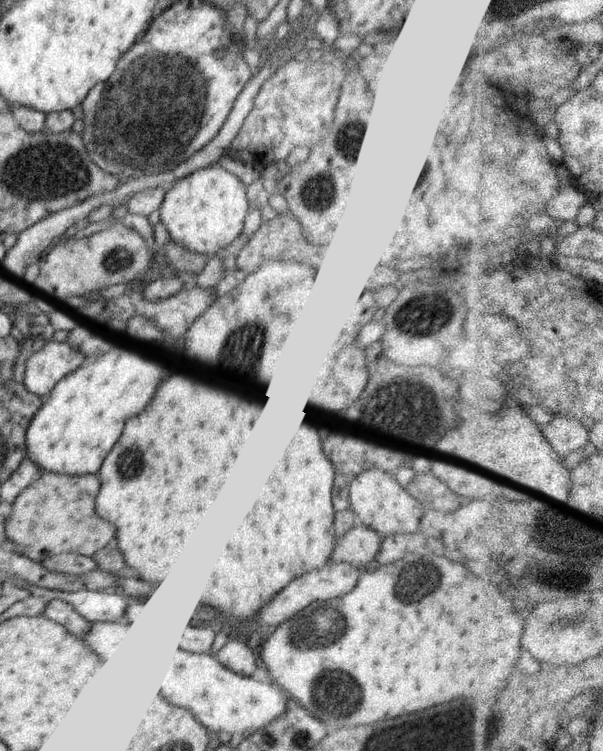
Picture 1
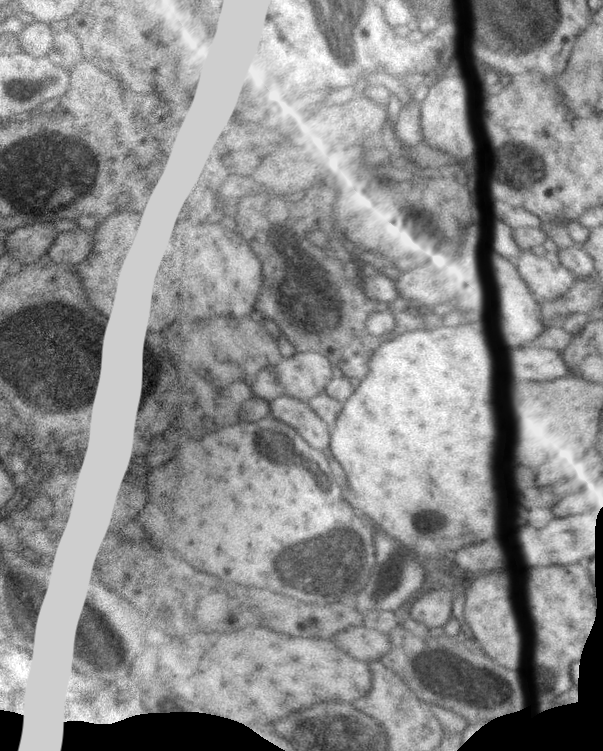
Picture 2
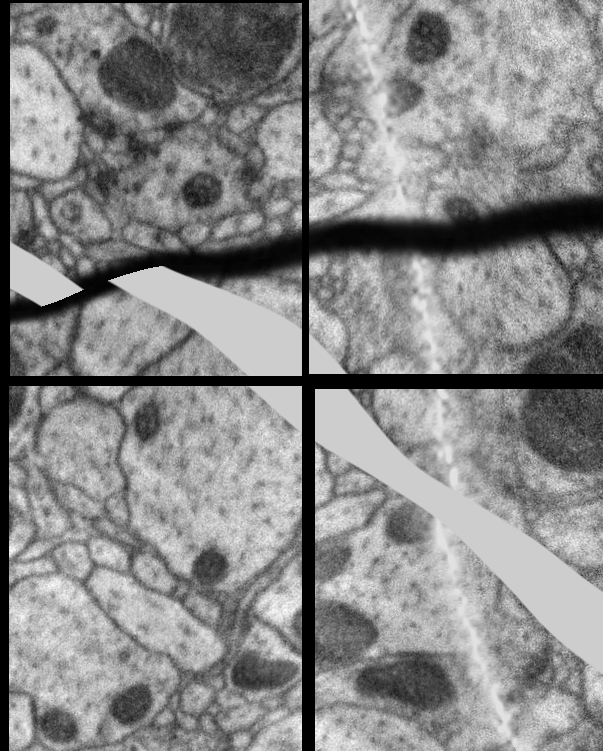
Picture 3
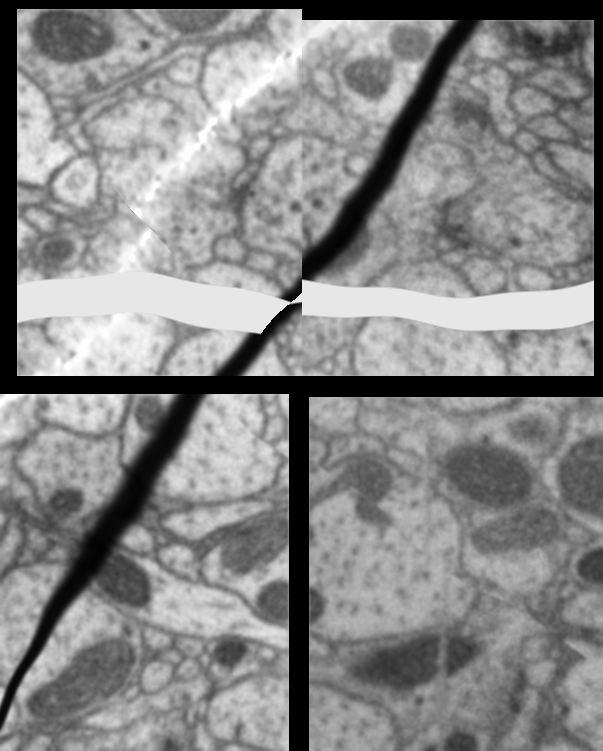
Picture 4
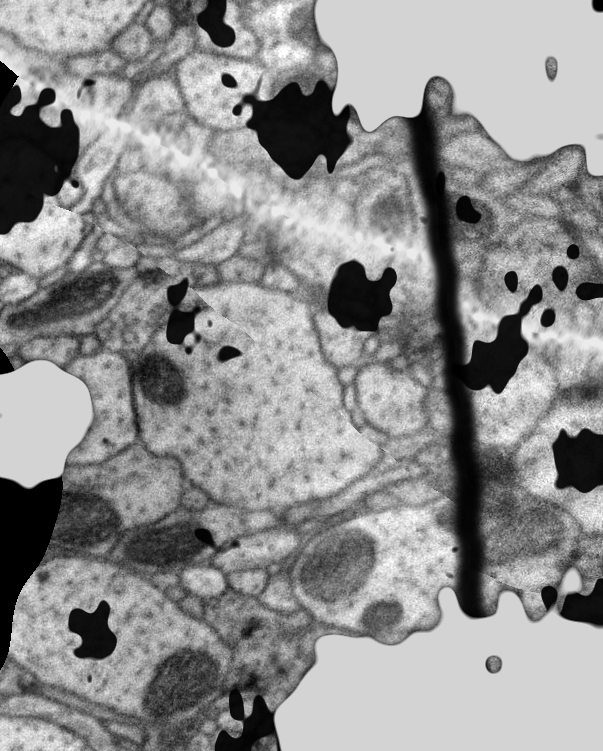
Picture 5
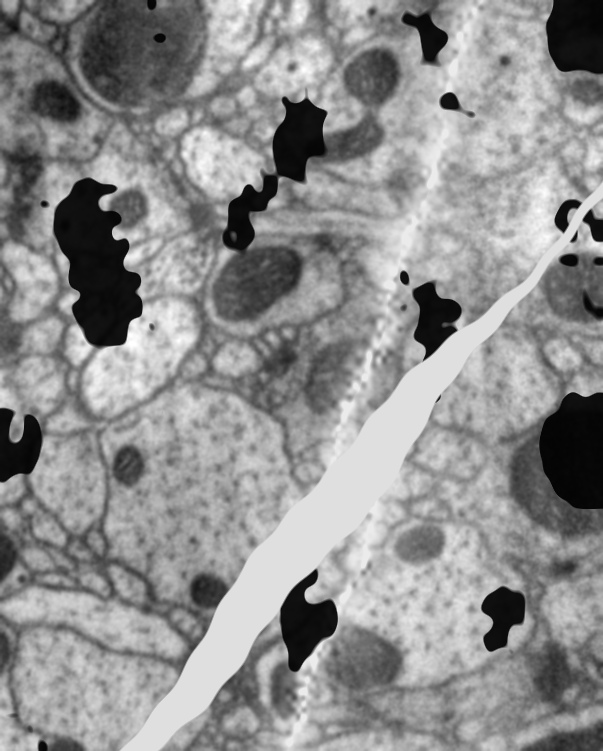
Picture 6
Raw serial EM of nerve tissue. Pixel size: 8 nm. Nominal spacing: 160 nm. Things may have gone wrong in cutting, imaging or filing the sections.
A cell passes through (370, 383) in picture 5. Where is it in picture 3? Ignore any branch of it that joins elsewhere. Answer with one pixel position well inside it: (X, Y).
(401, 409)

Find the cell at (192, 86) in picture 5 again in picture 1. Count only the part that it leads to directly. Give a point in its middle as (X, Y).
(205, 211)

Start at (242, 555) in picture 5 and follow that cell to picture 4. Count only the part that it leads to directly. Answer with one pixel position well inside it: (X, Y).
(189, 527)

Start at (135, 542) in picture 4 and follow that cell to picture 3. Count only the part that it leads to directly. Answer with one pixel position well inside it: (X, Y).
(146, 566)

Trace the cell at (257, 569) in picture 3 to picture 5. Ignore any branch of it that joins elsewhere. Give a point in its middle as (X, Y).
(253, 395)

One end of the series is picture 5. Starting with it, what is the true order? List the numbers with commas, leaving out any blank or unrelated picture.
5, 4, 1, 3, 6, 2

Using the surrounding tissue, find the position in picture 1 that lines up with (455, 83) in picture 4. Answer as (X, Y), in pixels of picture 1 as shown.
(518, 240)

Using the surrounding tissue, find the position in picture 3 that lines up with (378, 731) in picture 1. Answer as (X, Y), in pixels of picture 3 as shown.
(375, 658)

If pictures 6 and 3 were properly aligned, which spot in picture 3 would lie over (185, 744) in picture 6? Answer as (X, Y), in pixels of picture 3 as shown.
(149, 719)

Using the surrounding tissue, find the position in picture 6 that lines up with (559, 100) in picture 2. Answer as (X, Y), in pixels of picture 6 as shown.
(81, 149)

